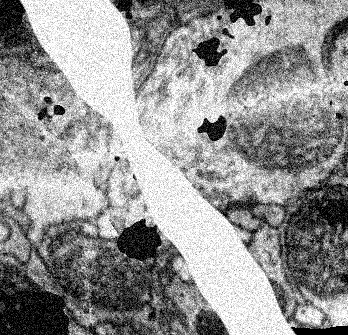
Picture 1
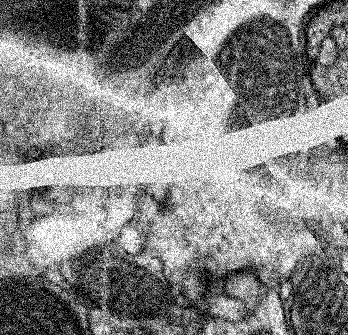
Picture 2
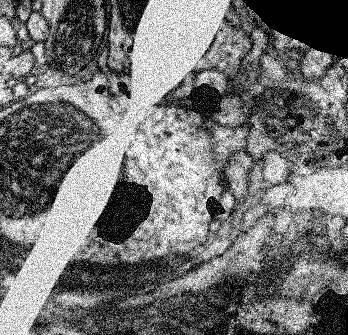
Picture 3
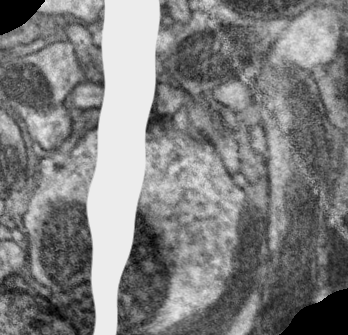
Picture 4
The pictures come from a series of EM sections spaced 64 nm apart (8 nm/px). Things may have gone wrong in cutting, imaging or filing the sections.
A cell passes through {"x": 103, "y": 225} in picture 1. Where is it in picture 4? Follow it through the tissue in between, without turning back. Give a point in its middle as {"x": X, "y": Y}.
{"x": 234, "y": 94}

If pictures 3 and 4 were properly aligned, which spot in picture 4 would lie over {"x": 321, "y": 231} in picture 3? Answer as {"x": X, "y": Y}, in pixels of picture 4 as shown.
{"x": 318, "y": 97}

